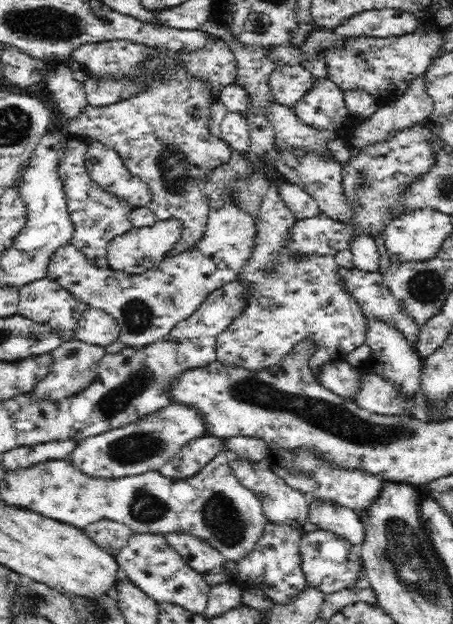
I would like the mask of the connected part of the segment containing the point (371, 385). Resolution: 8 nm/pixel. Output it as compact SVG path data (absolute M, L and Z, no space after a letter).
M373 372L363 373L363 385L356 398L356 404L371 413L396 415L401 399L397 398L392 384L376 376Z

